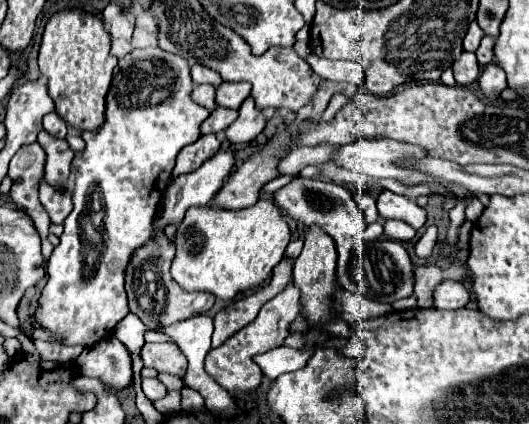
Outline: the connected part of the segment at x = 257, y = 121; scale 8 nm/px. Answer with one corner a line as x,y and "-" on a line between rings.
249,96
239,108
239,118
225,130
225,136
233,144
247,144
257,134
263,132
265,124
267,124
267,120
265,120
263,112
255,106
255,100

